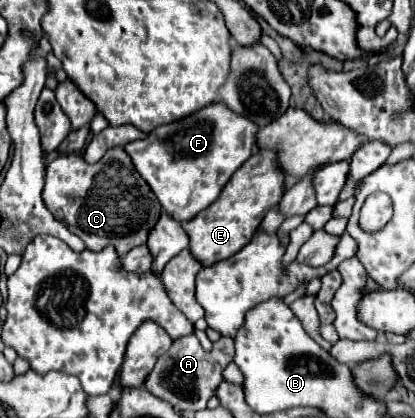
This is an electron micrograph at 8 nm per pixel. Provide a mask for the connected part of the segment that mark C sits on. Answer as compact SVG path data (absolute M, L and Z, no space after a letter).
M120 146L108 150L96 164L88 164L80 154L64 154L52 160L46 168L44 204L88 250L100 252L104 246L112 244L118 256L144 244L162 212L156 194L136 172L130 156Z

